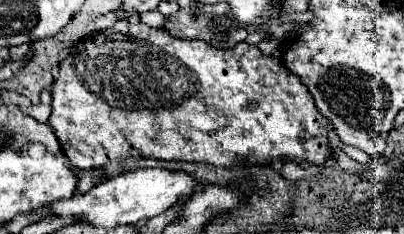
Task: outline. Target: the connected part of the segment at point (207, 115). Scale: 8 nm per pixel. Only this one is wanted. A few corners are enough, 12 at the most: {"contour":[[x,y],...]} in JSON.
{"contour":[[141,21],[59,63],[77,169],[321,167],[333,125],[255,45]]}

